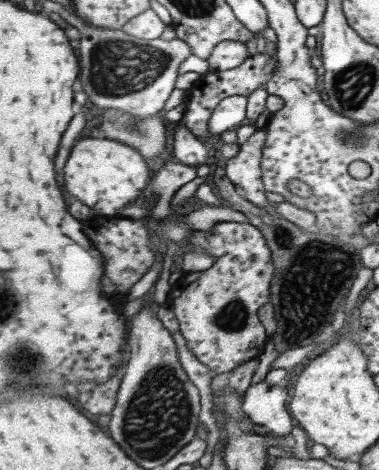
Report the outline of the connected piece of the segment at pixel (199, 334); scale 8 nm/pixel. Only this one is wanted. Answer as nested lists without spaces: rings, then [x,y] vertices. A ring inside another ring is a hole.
[[[224,221],[221,223],[216,223],[211,229],[213,233],[213,238],[221,240],[221,244],[227,245],[227,252],[221,259],[216,259],[216,263],[213,264],[213,267],[207,269],[206,271],[197,271],[195,273],[184,274],[183,277],[173,286],[171,293],[170,305],[176,315],[178,323],[180,325],[180,332],[182,333],[184,339],[187,343],[187,348],[196,359],[203,363],[207,368],[210,369],[212,375],[227,373],[228,371],[233,371],[235,367],[239,365],[245,365],[247,361],[257,358],[261,353],[263,346],[267,343],[269,336],[265,333],[265,327],[259,319],[259,309],[263,305],[267,305],[269,301],[272,301],[272,281],[275,278],[275,264],[273,263],[272,248],[268,246],[268,240],[264,236],[264,232],[260,230],[257,226],[247,222],[247,223],[237,223],[232,221]]]

